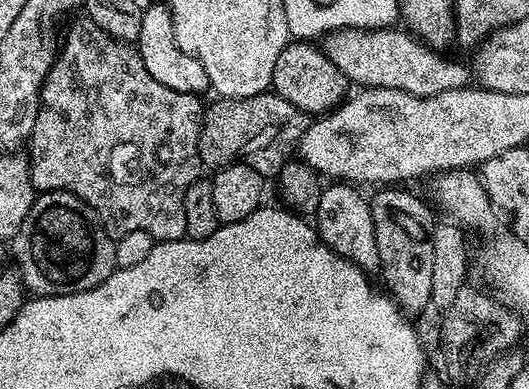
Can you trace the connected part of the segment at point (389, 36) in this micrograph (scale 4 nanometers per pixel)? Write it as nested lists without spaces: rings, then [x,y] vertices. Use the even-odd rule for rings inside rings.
[[[398,26],[388,28],[342,28],[321,41],[326,57],[336,62],[351,85],[362,88],[391,88],[428,98],[444,94],[444,90],[465,88],[471,83],[472,72],[458,60],[445,60],[445,55],[426,47],[409,31]]]

